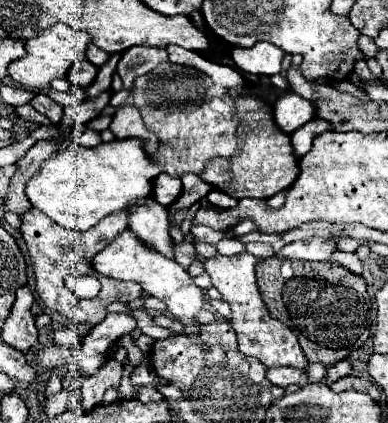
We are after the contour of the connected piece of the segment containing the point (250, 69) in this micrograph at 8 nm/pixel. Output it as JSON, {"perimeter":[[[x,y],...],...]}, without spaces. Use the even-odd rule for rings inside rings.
{"perimeter":[[[255,43],[249,49],[233,47],[231,57],[235,65],[253,75],[277,75],[281,73],[281,61],[285,53],[271,43]]]}

